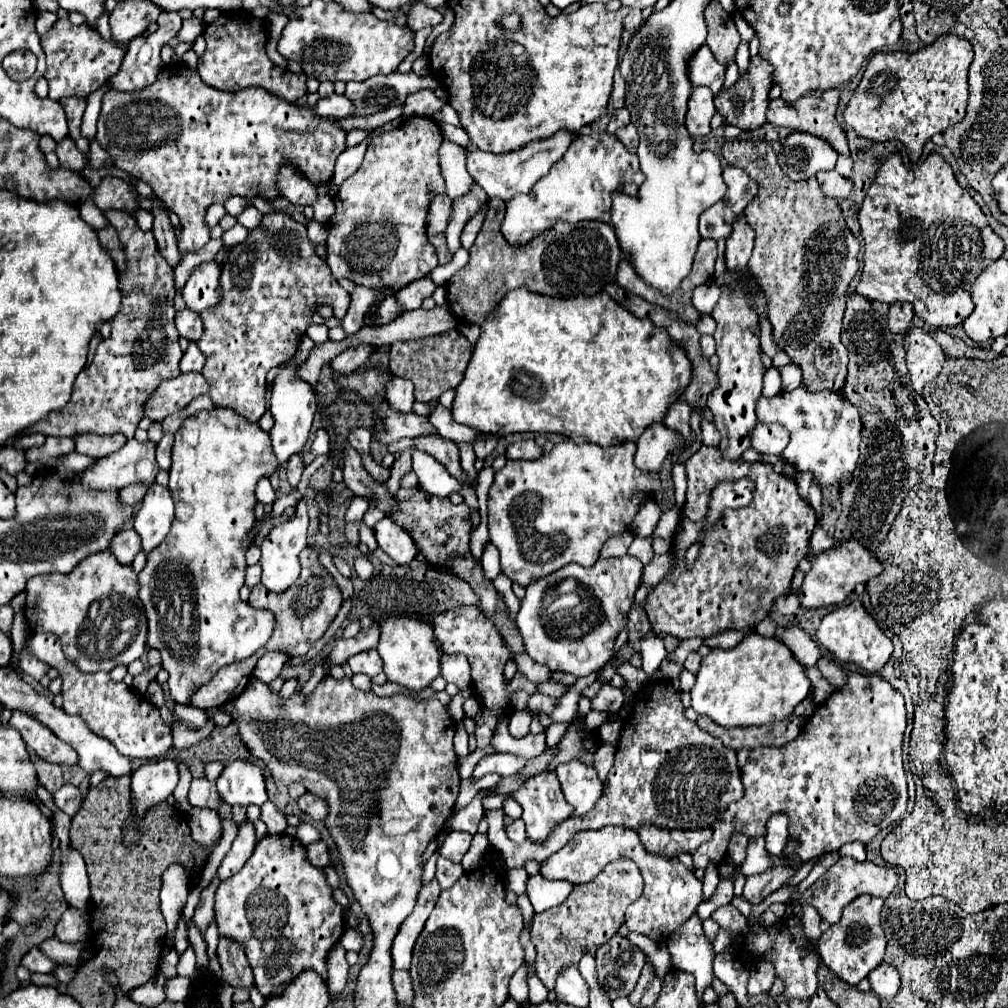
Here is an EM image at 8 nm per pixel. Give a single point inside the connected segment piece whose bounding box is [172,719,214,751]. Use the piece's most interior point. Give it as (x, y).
(183, 737)

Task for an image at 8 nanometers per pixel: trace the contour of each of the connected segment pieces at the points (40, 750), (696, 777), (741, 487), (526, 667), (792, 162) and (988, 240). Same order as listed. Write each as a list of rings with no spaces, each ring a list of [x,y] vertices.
[[[14,711],[12,713],[12,725],[20,731],[24,743],[44,761],[56,763],[62,767],[76,767],[78,755],[72,747],[68,747],[64,741],[56,739],[56,735],[50,729],[44,729],[36,719],[28,717],[26,713]]]
[[[654,681],[646,683],[636,693],[634,709],[628,721],[624,723],[614,755],[614,765],[606,777],[604,793],[596,803],[596,809],[592,809],[592,813],[586,813],[584,817],[570,817],[568,821],[564,821],[564,825],[552,831],[552,837],[548,837],[548,845],[540,847],[532,845],[530,841],[524,841],[522,845],[508,841],[504,829],[500,827],[500,817],[504,817],[504,811],[502,809],[488,811],[486,815],[486,821],[490,825],[488,839],[502,853],[506,867],[512,869],[512,867],[522,867],[528,859],[536,859],[538,863],[542,863],[544,859],[560,851],[574,837],[574,833],[588,829],[602,829],[606,825],[622,825],[630,829],[640,829],[642,825],[660,825],[668,829],[706,829],[712,827],[716,817],[720,817],[724,809],[732,801],[738,801],[740,797],[744,797],[744,785],[740,781],[740,769],[736,765],[736,751],[724,747],[722,741],[712,737],[710,733],[702,733],[702,729],[696,723],[686,719],[680,693],[670,683]]]
[[[742,479],[742,481],[734,481],[734,483],[720,483],[712,491],[710,515],[706,517],[706,525],[714,525],[726,507],[748,505],[752,501],[752,493],[754,493],[754,483],[750,479]]]
[[[518,653],[518,655],[512,655],[512,661],[518,665],[518,671],[522,675],[526,675],[530,681],[534,683],[544,683],[550,679],[550,669],[544,667],[544,665],[538,665],[536,661],[532,661],[526,653]]]
[[[794,131],[780,147],[778,163],[792,181],[814,177],[818,171],[834,169],[838,153],[832,145],[816,135]]]
[[[892,153],[880,167],[856,217],[864,237],[864,269],[856,291],[866,299],[882,303],[908,301],[916,307],[914,315],[930,327],[956,327],[972,313],[972,283],[980,269],[984,271],[992,261],[1002,257],[1006,247],[990,229],[970,193],[958,185],[950,165],[938,153],[930,153],[916,169],[904,167],[900,155]]]

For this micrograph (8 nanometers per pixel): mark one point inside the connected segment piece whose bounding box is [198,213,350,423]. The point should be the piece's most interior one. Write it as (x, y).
(272, 284)

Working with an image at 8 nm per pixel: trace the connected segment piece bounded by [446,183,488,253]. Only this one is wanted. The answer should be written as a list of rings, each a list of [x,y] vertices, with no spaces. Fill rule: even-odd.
[[[474,183],[472,189],[464,196],[455,199],[448,226],[446,228],[446,242],[449,250],[455,253],[461,244],[461,235],[469,218],[474,216],[481,205],[488,199],[485,191]]]

